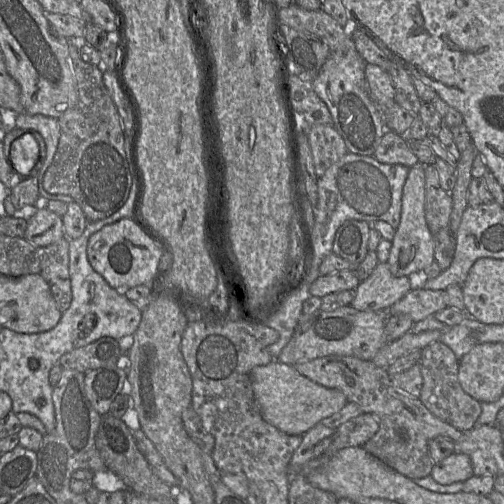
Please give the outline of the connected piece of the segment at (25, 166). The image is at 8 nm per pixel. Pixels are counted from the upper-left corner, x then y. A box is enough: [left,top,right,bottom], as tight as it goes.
[9,133,39,179]

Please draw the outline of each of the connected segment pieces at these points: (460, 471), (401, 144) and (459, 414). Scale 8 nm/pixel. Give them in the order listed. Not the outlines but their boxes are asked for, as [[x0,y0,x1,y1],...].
[[431,452,473,485],[373,130,418,168],[419,341,481,432]]

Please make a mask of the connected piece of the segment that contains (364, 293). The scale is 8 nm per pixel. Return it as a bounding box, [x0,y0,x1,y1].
[351,262,416,312]

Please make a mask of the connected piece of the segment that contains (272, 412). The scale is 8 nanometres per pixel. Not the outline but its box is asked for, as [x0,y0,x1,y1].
[250,360,348,436]

